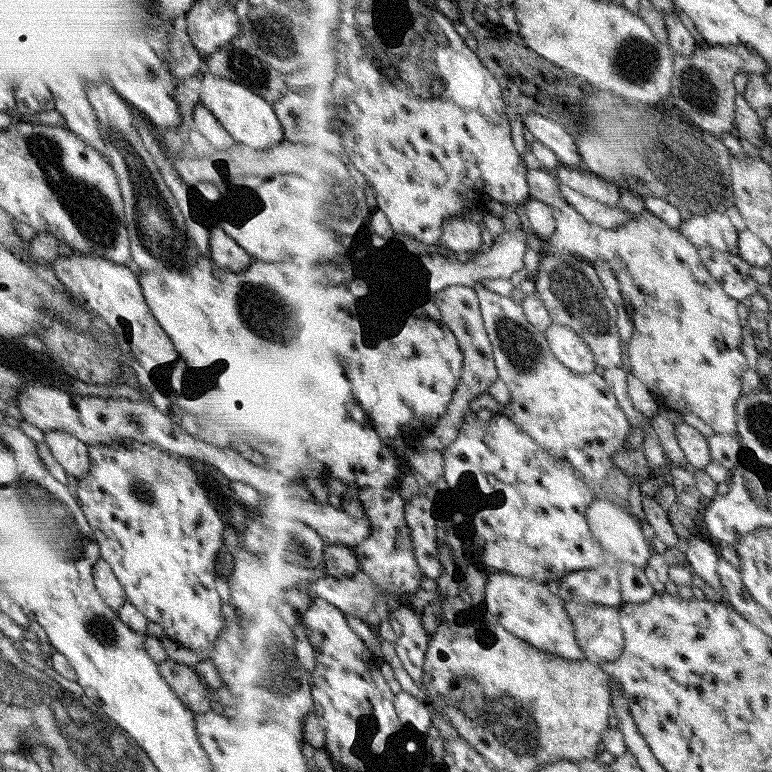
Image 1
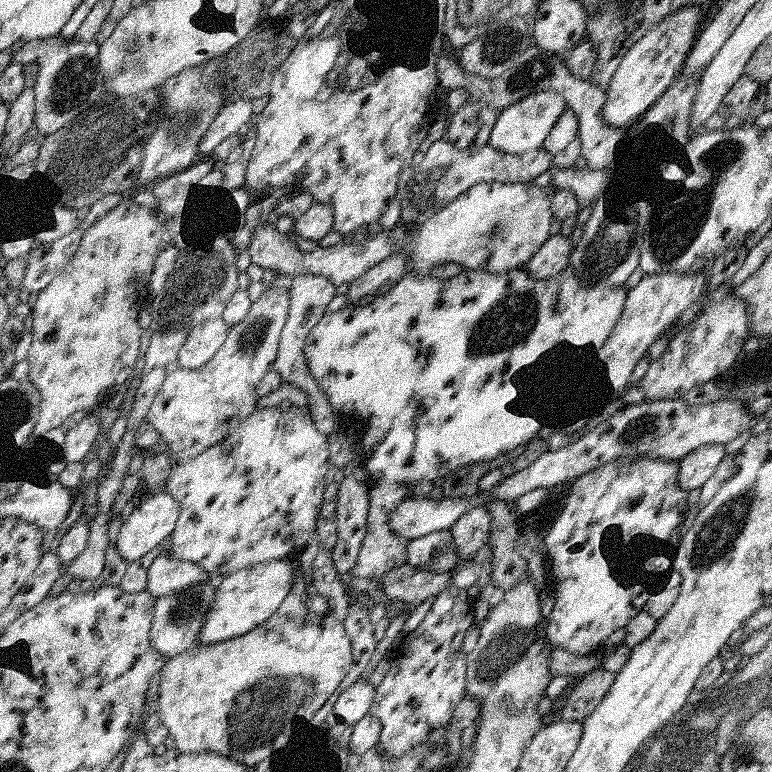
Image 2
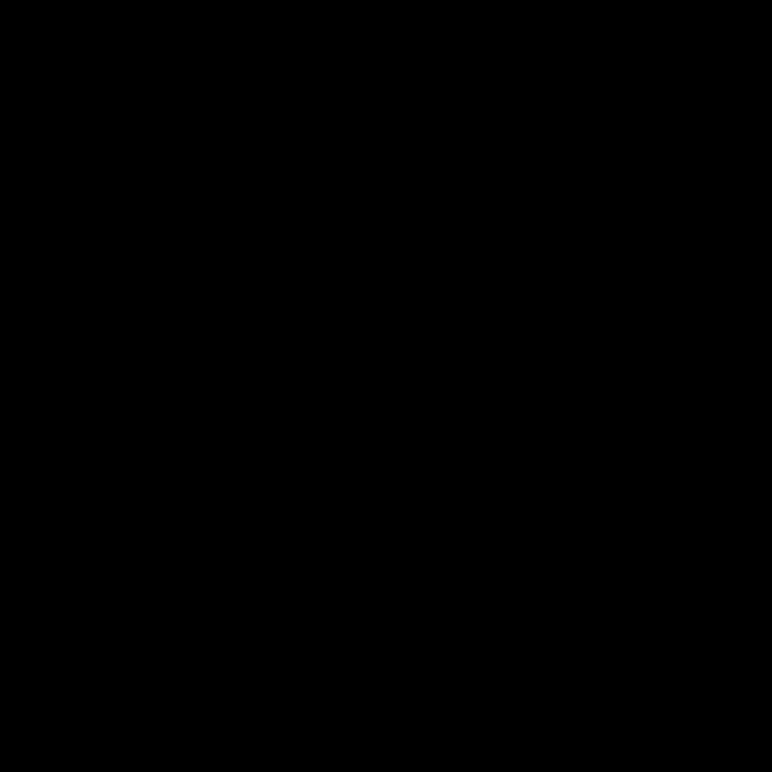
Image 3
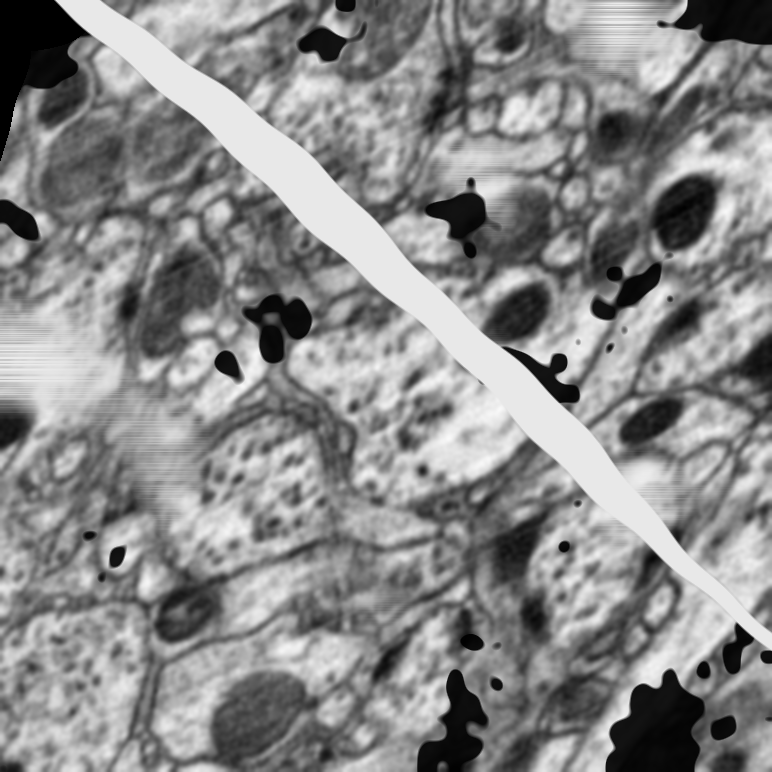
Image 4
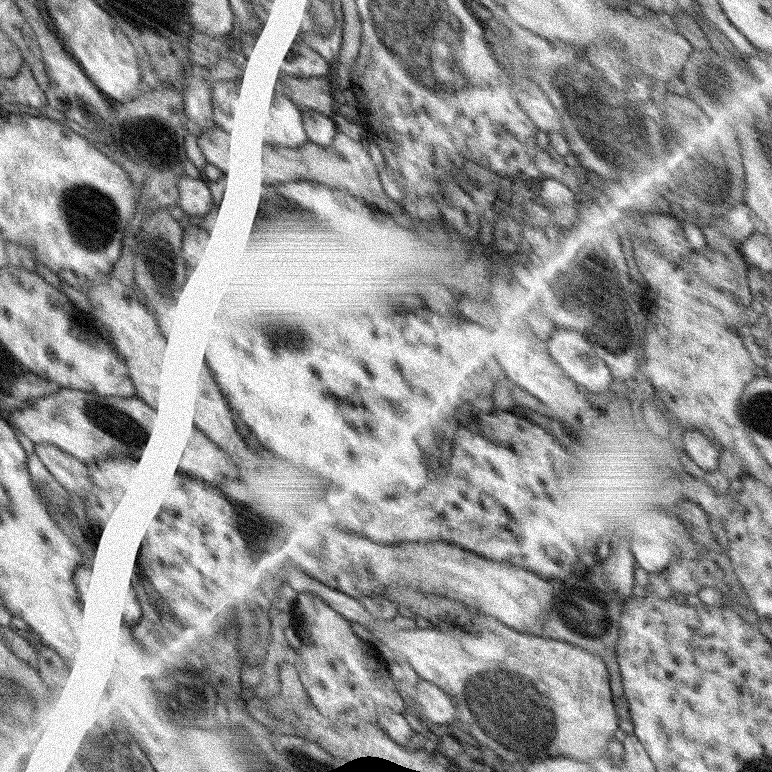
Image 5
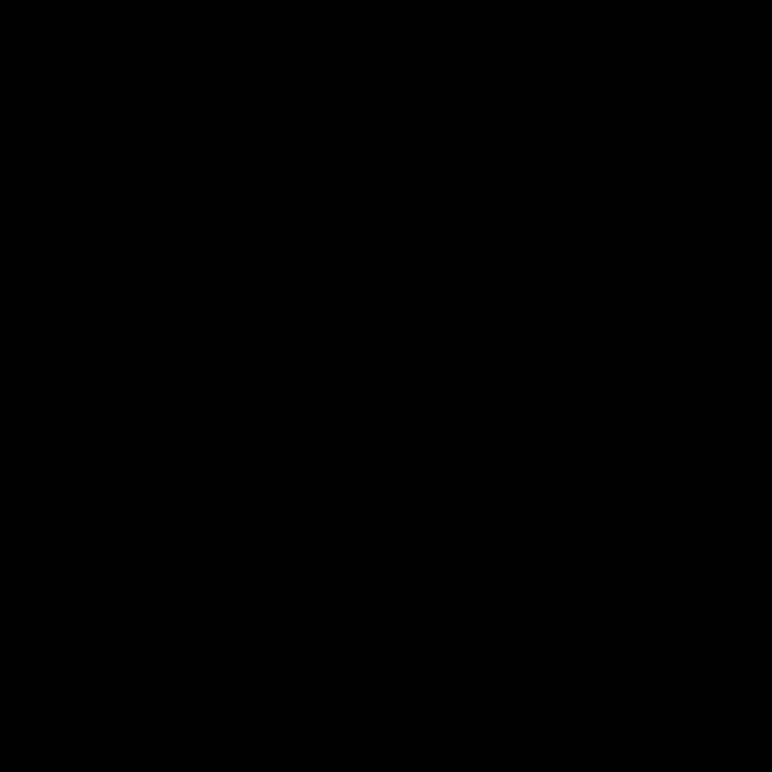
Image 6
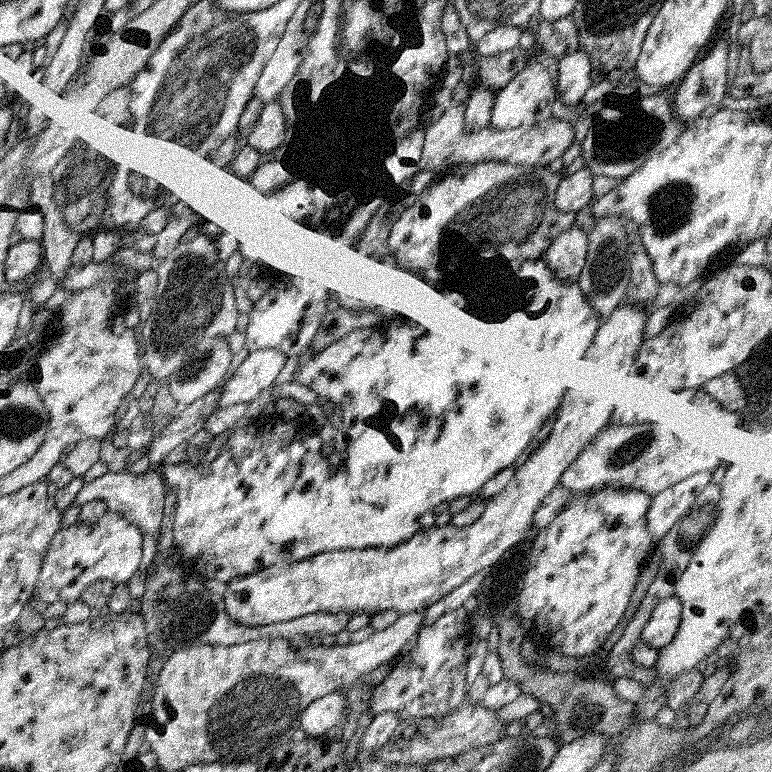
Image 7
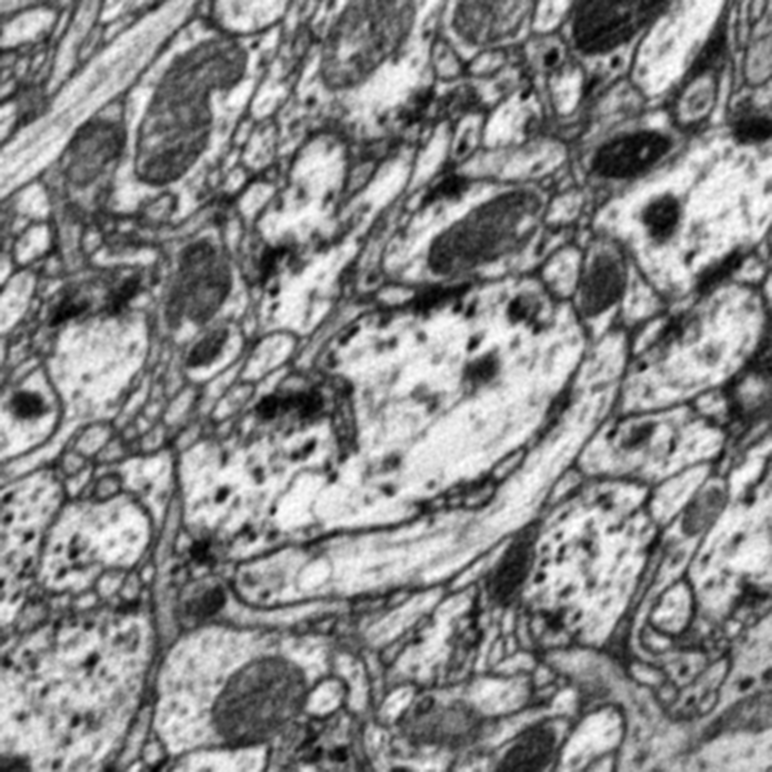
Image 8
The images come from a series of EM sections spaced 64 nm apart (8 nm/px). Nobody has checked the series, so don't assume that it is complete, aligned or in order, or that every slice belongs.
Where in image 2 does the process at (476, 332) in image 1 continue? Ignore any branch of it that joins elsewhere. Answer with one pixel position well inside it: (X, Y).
(310, 294)

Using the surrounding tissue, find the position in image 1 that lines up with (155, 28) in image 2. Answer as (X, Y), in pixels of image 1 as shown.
(615, 36)

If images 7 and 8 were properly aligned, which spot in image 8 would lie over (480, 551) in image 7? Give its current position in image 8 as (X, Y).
(489, 533)

